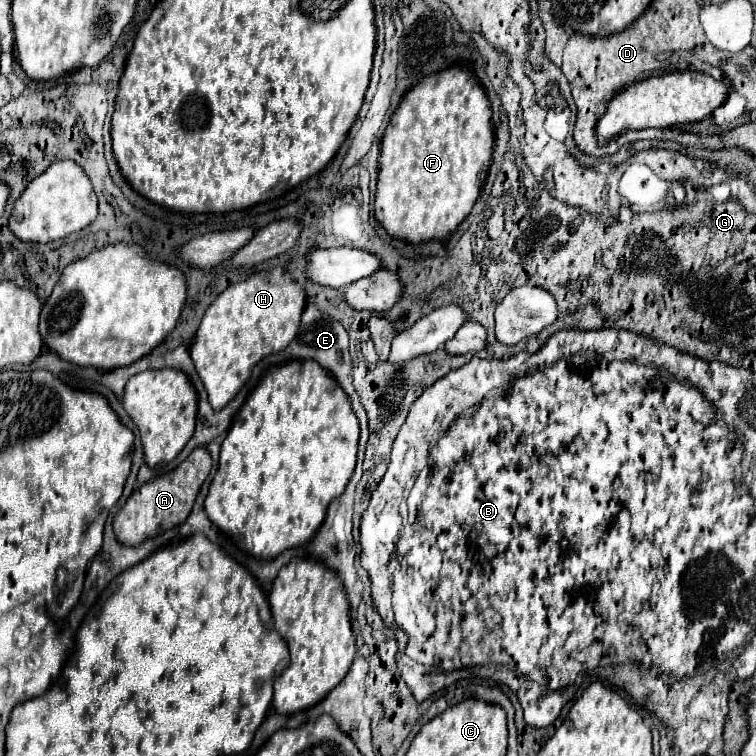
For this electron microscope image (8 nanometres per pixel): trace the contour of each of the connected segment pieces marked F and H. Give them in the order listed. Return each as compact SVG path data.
M448 67L428 75L404 95L382 137L376 187L376 219L392 237L412 243L448 239L450 233L472 211L472 205L476 203L486 183L492 161L492 147L494 127L490 101L476 75L464 67Z
M270 269L270 271L260 271L246 281L230 285L226 291L222 291L214 303L206 309L202 323L198 327L198 333L194 337L194 343L190 347L190 355L194 361L194 367L206 387L210 405L214 411L220 411L232 397L240 391L240 387L246 383L250 377L252 367L266 355L278 353L288 343L296 337L298 327L300 327L300 315L306 307L306 291L304 287L288 273L282 269Z

